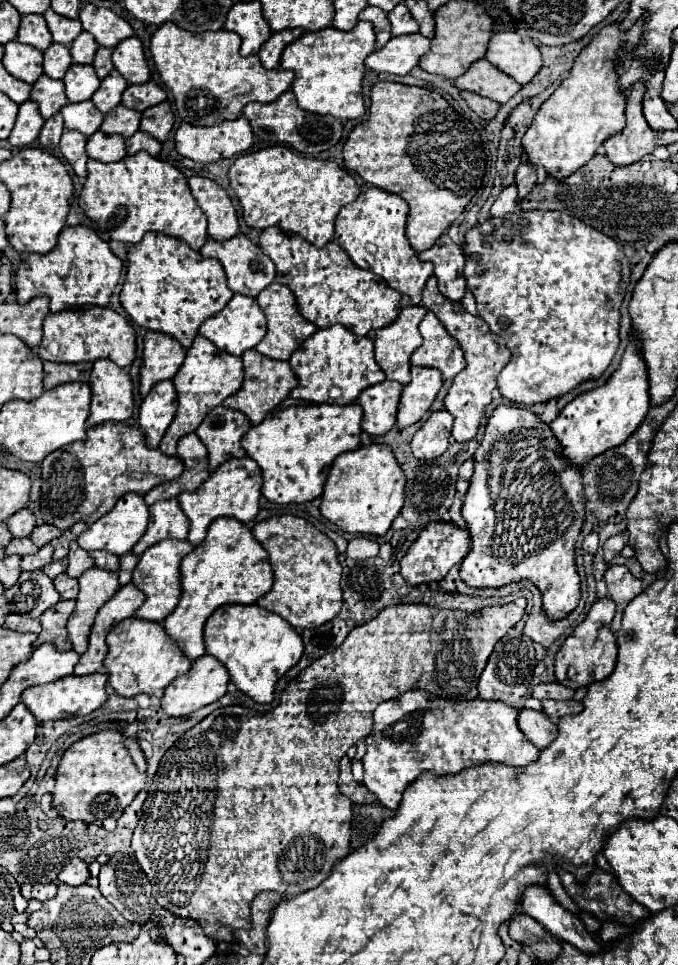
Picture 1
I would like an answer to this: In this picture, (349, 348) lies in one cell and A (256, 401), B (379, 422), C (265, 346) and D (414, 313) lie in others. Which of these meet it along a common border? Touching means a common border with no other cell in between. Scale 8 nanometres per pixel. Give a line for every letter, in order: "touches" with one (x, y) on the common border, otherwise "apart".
A: touches (295, 376)
B: touches (367, 387)
C: touches (302, 343)
D: touches (375, 358)

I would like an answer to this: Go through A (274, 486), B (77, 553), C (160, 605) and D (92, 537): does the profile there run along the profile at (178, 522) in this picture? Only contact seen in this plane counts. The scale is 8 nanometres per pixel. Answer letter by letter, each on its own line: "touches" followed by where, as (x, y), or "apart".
A: apart
B: apart
C: touches (160, 541)
D: touches (144, 531)

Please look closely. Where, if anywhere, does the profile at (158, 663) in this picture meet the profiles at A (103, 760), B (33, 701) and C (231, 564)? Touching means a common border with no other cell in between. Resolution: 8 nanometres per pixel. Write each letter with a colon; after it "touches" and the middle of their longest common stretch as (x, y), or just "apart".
A: apart
B: touches (107, 675)
C: touches (175, 644)

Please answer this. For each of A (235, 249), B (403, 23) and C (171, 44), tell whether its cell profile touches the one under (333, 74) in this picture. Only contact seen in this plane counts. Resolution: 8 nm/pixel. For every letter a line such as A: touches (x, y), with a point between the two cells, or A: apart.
A: apart
B: apart
C: touches (291, 71)

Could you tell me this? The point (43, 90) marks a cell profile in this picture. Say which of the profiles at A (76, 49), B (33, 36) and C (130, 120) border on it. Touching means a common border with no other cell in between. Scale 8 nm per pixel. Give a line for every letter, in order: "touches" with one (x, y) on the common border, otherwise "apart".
A: apart
B: apart
C: apart

